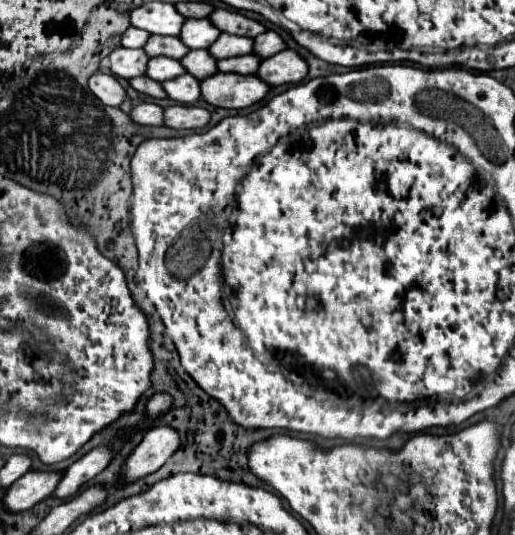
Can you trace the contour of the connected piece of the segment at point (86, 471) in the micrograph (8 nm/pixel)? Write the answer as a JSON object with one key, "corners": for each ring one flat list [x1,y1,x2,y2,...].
{"corners":[[100,446,88,454,84,454,80,460,76,460,60,478,60,484,56,486,52,498,58,498,58,500,64,500,64,498,70,498,76,494,76,490,92,480,98,472,102,472,108,462,112,460,114,456,114,450,112,448,106,448,106,446]]}

